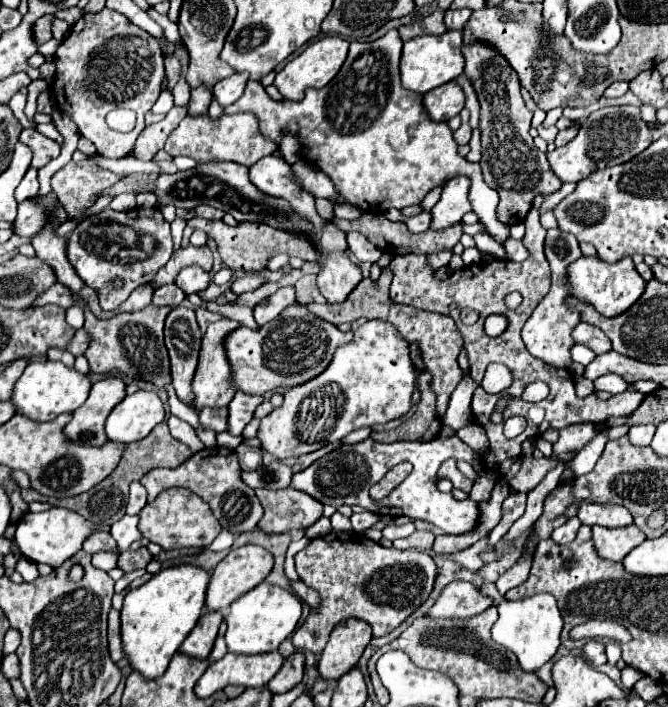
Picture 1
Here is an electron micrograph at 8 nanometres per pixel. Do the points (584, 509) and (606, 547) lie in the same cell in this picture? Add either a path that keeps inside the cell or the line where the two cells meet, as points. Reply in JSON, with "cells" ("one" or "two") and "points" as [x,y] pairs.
{"cells":"two","points":[[592,527],[597,525],[604,526],[605,528],[614,529],[626,528],[632,526],[634,523]]}

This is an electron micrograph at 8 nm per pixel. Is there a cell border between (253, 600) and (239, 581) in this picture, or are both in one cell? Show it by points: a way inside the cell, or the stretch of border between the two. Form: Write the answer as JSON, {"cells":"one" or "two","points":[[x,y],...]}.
{"cells":"two","points":[[225,612],[237,598],[240,598],[243,594],[253,590],[255,586],[265,581]]}

